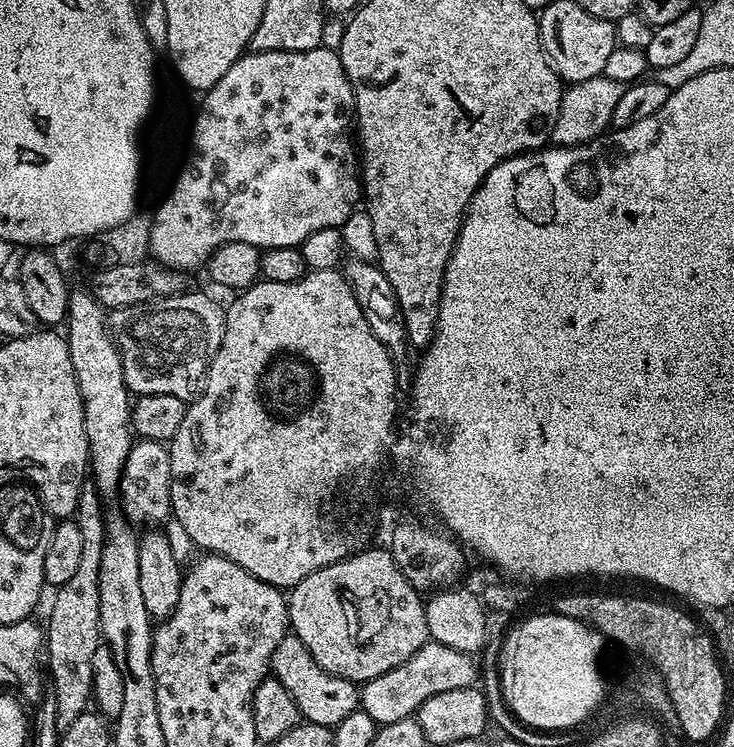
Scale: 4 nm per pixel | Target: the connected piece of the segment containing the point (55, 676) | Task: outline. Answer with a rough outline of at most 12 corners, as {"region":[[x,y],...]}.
{"region":[[80,488],[81,563],[45,625],[56,726],[87,711],[101,647],[106,508]]}

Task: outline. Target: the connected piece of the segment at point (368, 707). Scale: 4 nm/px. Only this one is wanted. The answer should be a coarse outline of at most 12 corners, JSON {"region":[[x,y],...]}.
{"region":[[434,639],[363,681],[377,726],[415,716],[426,698],[471,688],[471,655]]}

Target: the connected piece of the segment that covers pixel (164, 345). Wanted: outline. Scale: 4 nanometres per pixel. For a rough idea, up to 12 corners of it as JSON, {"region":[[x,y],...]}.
{"region":[[189,290],[113,308],[129,393],[200,395],[225,309]]}

